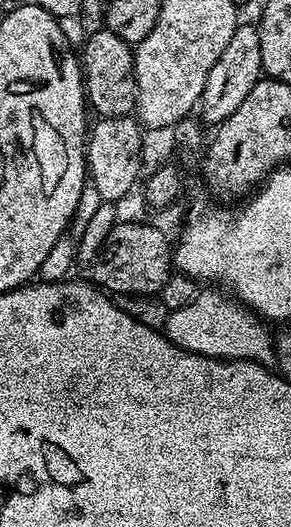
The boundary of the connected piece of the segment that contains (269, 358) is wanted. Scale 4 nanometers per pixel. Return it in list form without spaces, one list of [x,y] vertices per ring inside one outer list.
[[[212,287],[205,289],[208,290],[198,294],[193,301],[177,309],[175,306],[169,312],[168,322],[162,330],[164,336],[194,355],[213,357],[219,361],[256,361],[259,365],[275,366],[274,337],[268,334],[269,326],[227,292]]]

